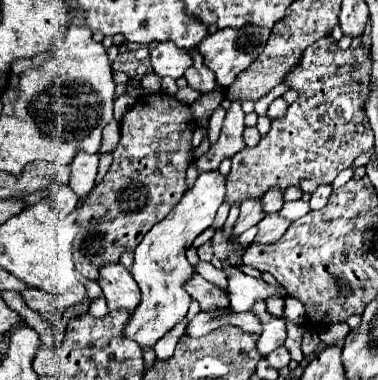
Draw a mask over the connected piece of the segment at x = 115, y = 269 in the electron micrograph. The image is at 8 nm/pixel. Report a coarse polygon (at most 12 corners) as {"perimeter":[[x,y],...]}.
{"perimeter":[[119,262],[101,268],[109,312],[133,312],[141,292]]}

